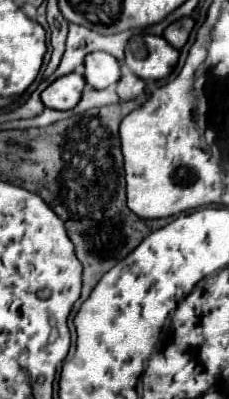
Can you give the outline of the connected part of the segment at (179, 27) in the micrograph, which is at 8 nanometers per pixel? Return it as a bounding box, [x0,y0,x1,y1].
[163,17,193,49]

